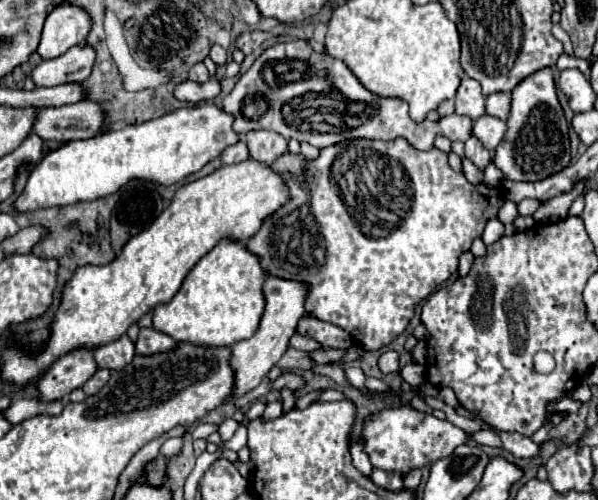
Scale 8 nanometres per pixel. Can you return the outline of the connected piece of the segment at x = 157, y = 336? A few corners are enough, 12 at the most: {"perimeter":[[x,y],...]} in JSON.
{"perimeter":[[149,327],[139,329],[137,355],[175,347],[173,337]]}

